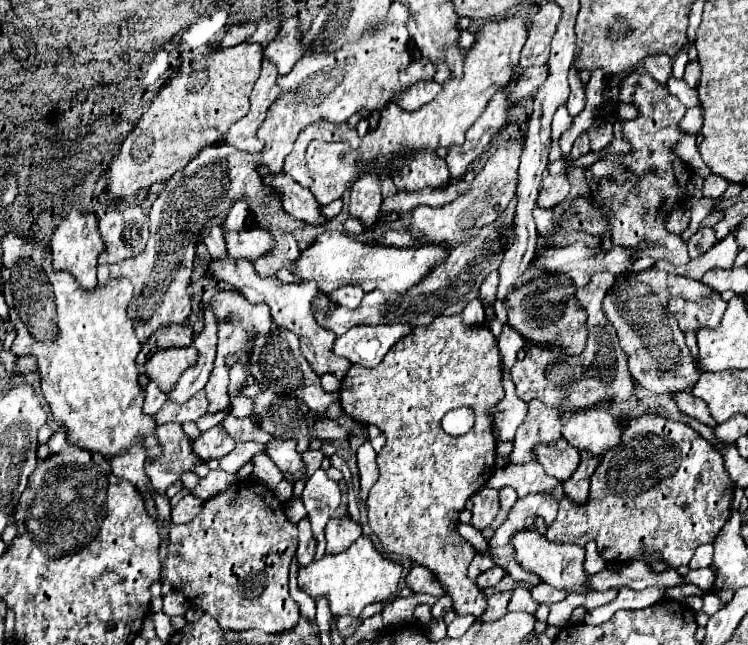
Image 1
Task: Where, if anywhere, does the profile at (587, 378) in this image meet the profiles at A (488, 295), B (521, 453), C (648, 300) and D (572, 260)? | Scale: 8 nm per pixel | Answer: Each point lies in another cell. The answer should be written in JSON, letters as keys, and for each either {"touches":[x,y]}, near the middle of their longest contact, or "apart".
{"A":"apart","B":{"touches":[547,404]},"C":{"touches":[616,334]},"D":{"touches":[596,273]}}

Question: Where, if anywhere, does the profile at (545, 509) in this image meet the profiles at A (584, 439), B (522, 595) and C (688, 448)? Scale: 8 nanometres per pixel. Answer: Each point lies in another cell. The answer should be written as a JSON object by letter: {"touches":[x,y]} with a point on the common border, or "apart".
{"A":"apart","B":"apart","C":{"touches":[556,513]}}

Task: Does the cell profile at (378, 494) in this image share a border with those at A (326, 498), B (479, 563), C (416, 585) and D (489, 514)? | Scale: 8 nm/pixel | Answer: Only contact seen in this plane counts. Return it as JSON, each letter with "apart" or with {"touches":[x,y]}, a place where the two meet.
{"A":"apart","B":{"touches":[467,568]},"C":{"touches":[433,575]},"D":{"touches":[477,490]}}

